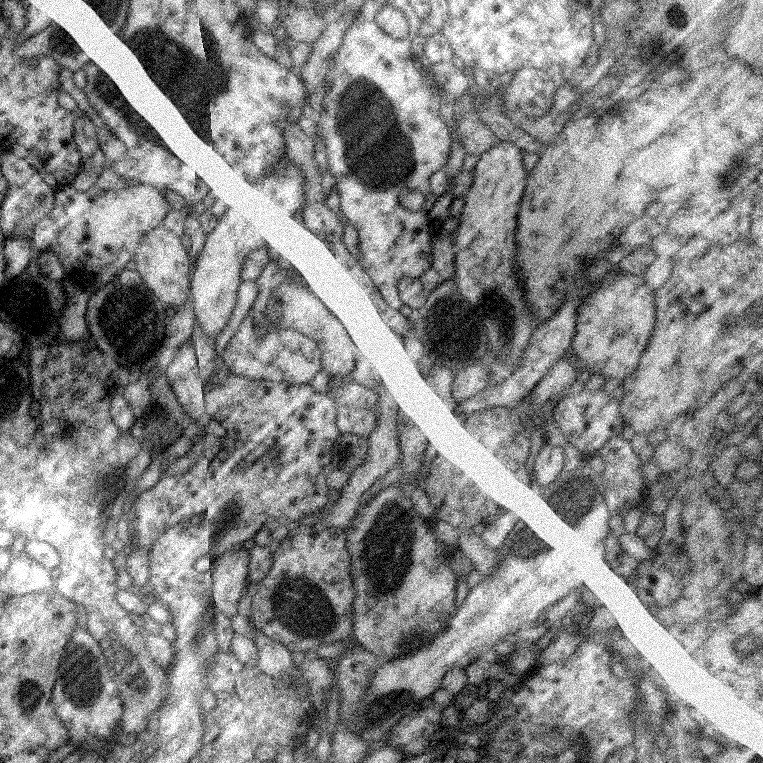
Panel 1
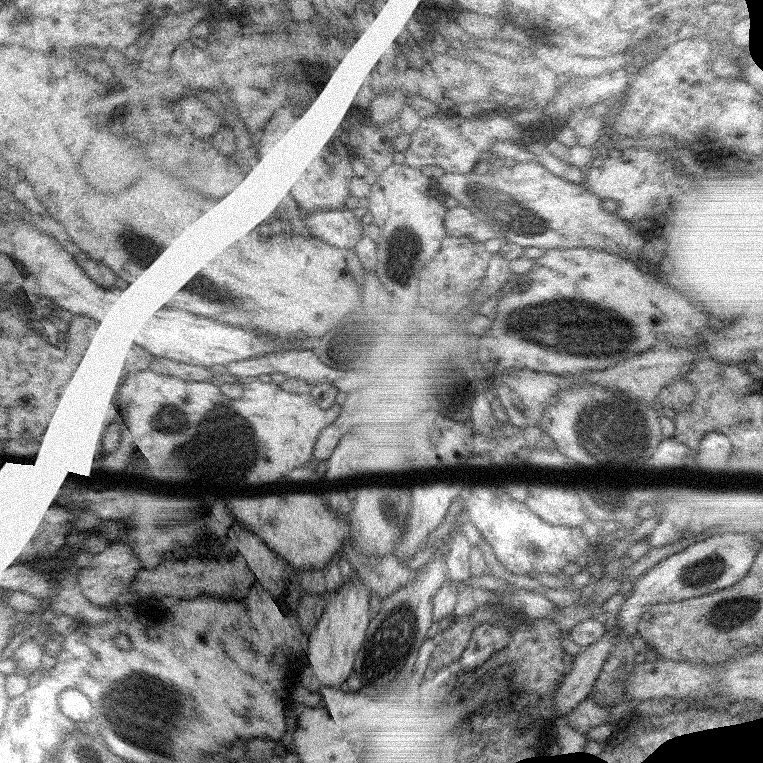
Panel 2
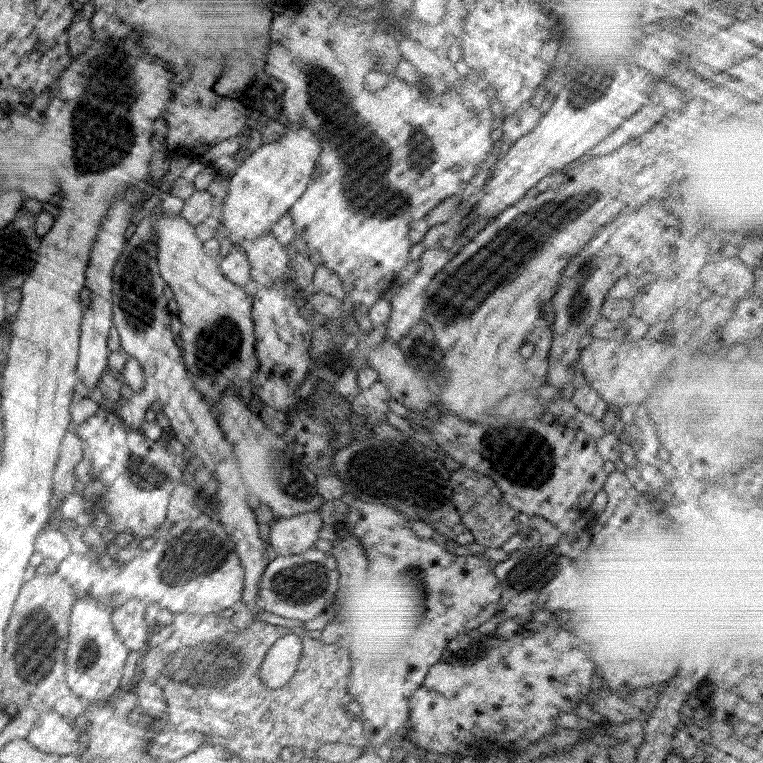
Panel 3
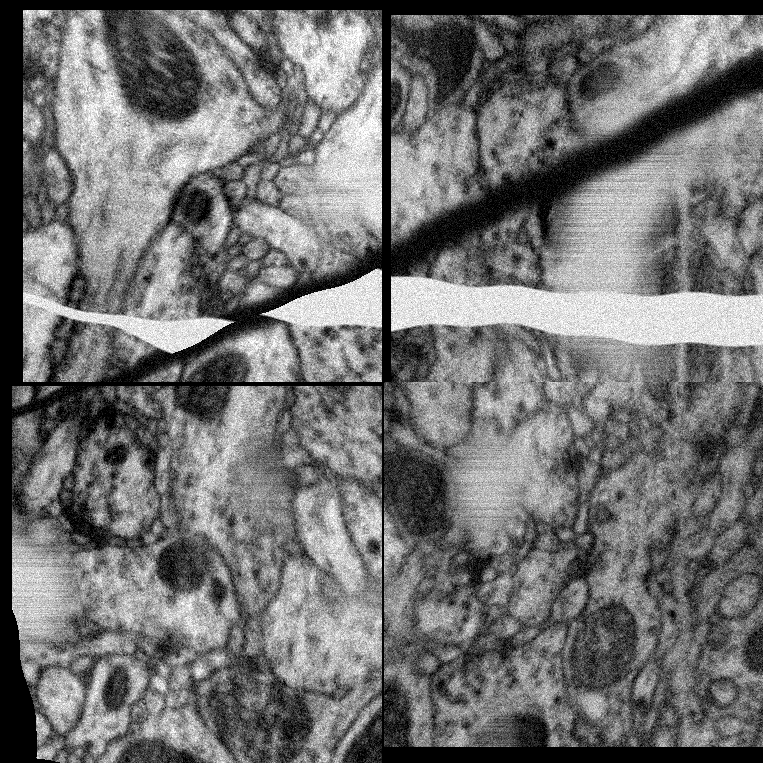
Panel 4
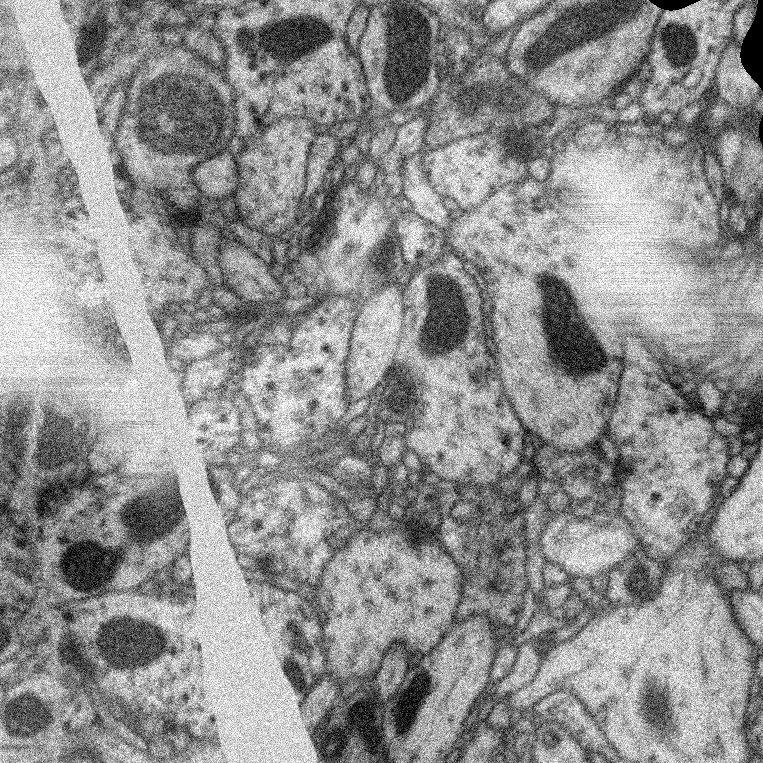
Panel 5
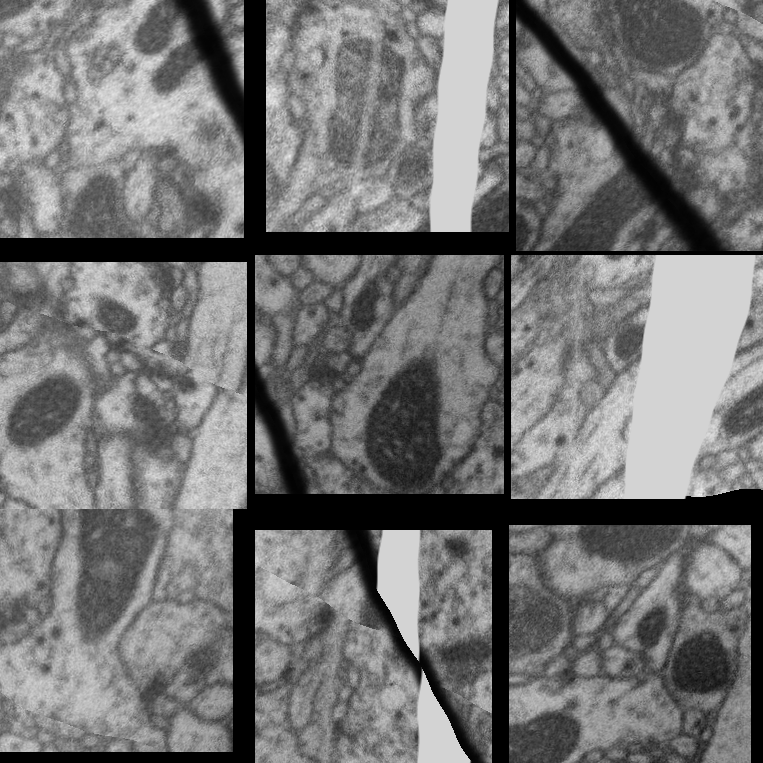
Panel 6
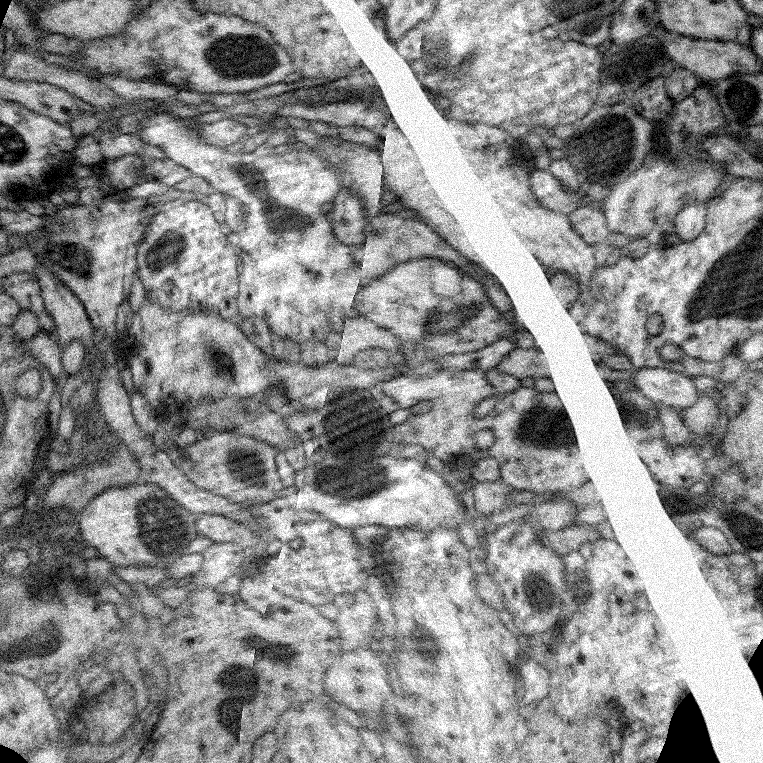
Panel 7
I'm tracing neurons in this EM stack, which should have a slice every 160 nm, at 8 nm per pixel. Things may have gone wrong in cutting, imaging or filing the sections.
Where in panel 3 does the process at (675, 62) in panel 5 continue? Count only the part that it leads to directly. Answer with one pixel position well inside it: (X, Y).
(93, 665)

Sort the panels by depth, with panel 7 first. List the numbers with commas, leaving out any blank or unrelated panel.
7, 1, 2, 3, 6, 4, 5

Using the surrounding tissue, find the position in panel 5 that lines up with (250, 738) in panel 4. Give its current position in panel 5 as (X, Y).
(513, 90)

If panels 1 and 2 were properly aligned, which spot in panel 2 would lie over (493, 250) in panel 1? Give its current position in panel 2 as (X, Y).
(274, 330)

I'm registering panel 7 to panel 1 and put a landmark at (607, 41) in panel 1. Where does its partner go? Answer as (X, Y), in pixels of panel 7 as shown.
(572, 703)

